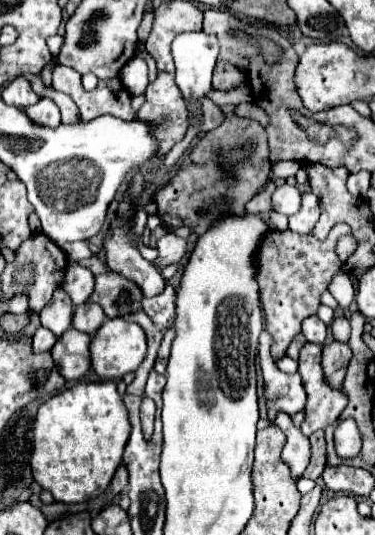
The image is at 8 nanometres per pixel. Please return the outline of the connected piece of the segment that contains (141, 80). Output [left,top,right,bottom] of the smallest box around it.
[119,56,149,96]

